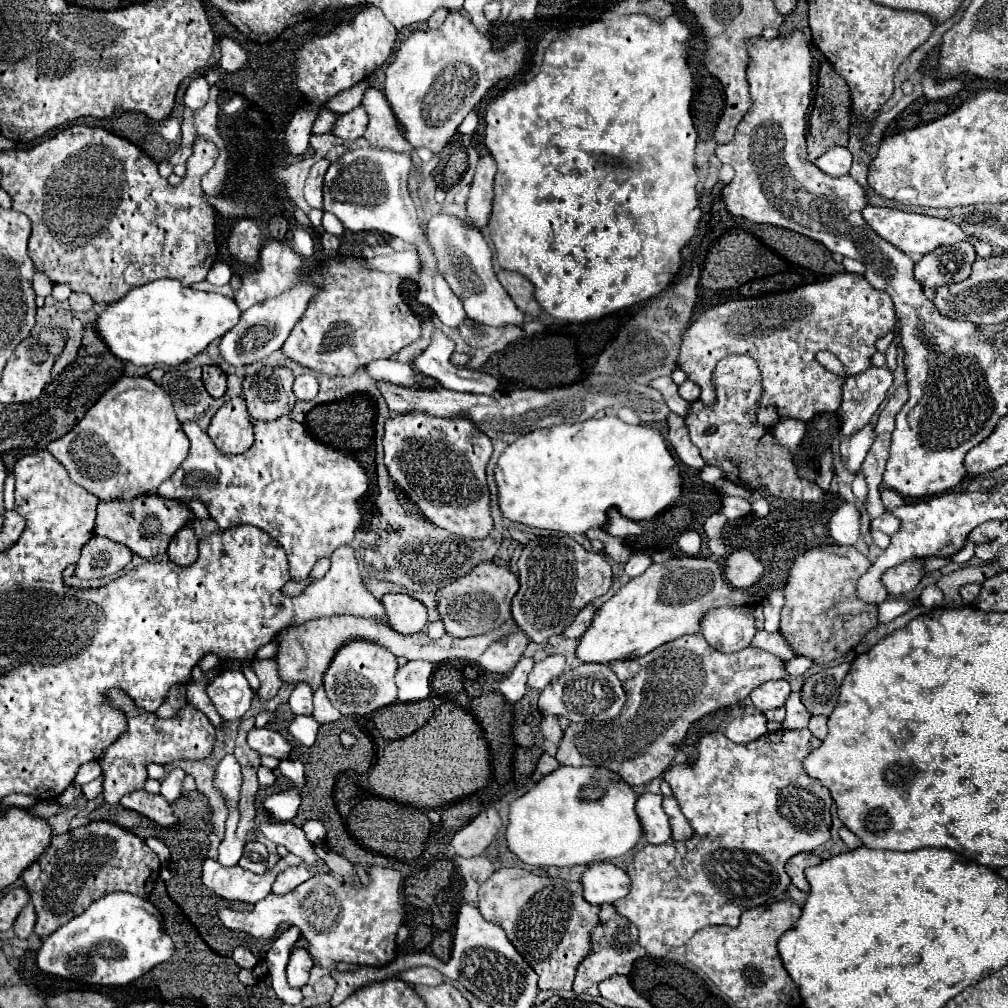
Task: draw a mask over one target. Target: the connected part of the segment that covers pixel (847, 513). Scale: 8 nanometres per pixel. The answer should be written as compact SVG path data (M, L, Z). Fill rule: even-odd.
M842 504L831 516L830 536L836 544L854 544L860 536L860 514L852 504Z

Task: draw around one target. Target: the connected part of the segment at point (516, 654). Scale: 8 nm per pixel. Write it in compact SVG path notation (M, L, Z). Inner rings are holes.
M516 626L516 632L512 636L504 636L504 640L492 642L478 662L488 672L508 674L524 654L528 642L528 636L524 636L524 632L520 632Z

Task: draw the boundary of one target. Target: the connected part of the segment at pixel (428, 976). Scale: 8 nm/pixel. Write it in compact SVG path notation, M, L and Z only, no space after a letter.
M428 966L406 970L402 974L396 974L396 978L402 978L408 984L428 984L428 986L444 984L444 974L438 972L436 968L428 968Z

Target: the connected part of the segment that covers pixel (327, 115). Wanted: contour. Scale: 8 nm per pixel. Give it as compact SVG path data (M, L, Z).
M325 106L319 108L318 117L315 120L312 133L328 133L332 130L339 114L329 111Z

